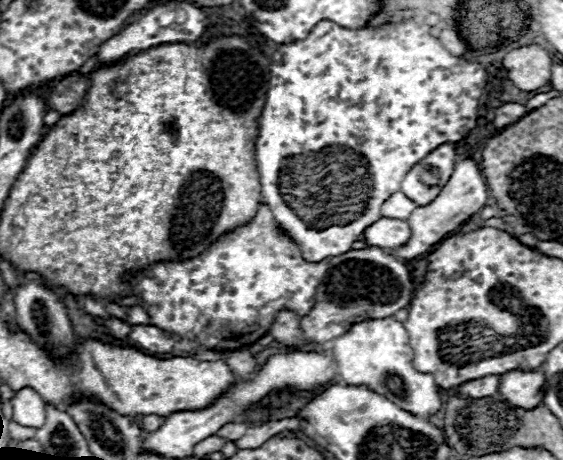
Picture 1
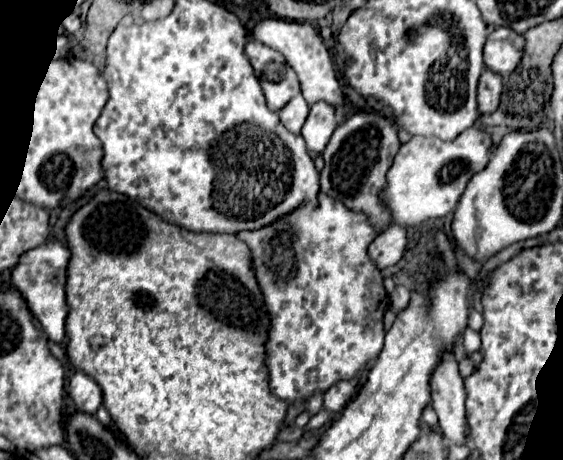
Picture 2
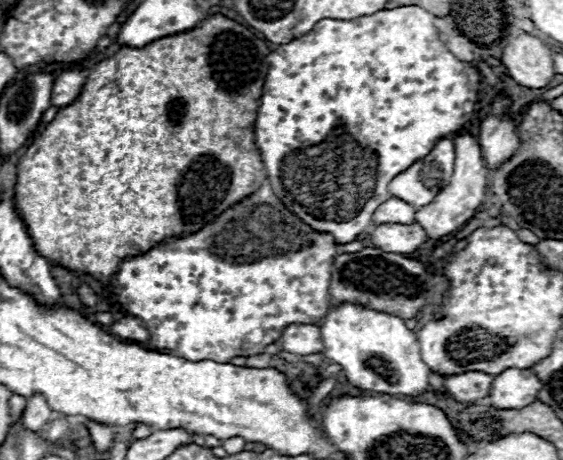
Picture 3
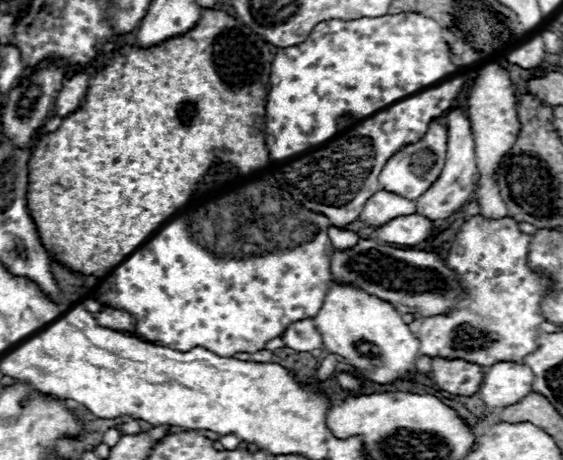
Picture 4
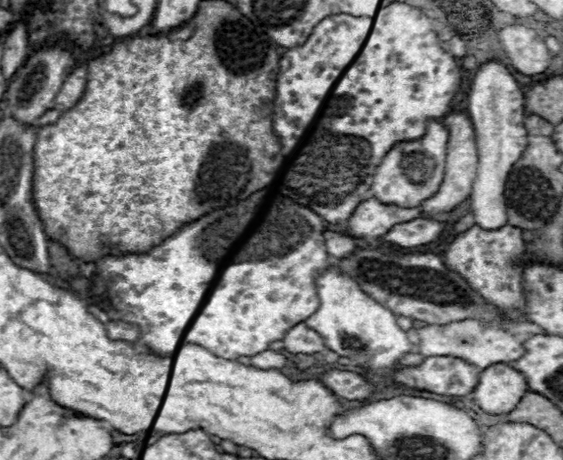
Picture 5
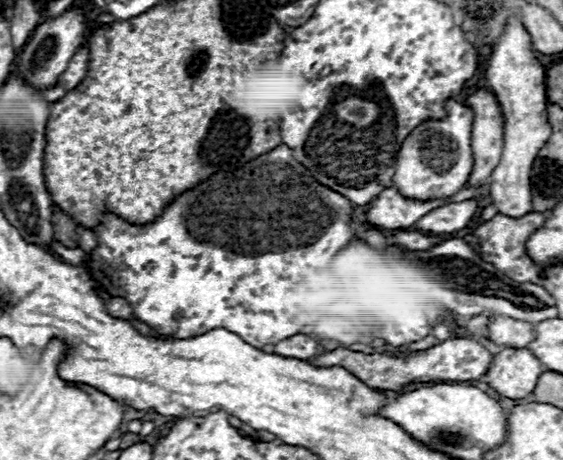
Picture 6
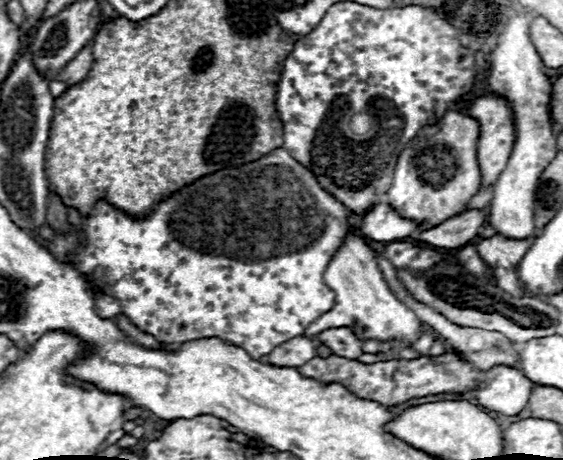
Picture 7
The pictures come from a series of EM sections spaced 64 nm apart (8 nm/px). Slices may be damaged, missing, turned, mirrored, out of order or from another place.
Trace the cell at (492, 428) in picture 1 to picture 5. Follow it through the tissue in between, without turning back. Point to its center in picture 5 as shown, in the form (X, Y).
(536, 409)

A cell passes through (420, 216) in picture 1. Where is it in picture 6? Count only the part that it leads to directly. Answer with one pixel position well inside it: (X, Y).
(488, 145)

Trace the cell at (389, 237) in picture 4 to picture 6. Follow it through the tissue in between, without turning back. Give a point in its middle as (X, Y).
(453, 218)

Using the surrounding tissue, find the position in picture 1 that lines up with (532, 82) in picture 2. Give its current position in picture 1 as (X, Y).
(497, 425)

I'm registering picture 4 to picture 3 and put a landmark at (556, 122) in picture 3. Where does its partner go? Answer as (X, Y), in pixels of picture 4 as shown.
(547, 108)

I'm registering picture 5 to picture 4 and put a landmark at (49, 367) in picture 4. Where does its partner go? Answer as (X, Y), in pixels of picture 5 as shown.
(68, 387)

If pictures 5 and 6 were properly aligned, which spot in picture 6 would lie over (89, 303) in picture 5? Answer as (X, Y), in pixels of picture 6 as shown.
(96, 284)

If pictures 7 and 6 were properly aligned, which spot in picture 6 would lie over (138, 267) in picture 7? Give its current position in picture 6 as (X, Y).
(142, 264)

